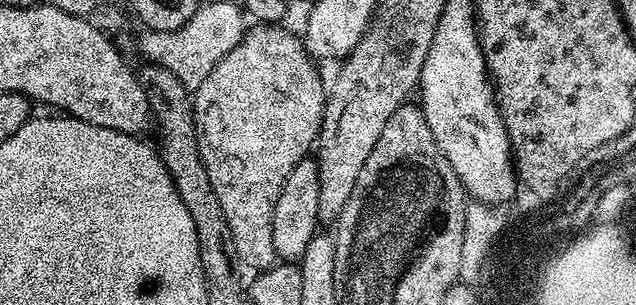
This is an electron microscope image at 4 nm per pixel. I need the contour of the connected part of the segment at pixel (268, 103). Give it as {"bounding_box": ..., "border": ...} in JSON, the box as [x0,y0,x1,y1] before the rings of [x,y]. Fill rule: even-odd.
{"bounding_box":[194,26,326,270],"border":[[[252,26],[244,33],[244,37],[230,54],[210,70],[210,75],[206,77],[206,82],[202,86],[194,89],[194,107],[196,110],[196,137],[200,147],[200,157],[206,166],[206,174],[210,174],[210,186],[214,186],[214,194],[218,194],[218,202],[222,202],[222,214],[226,214],[226,222],[230,222],[230,234],[234,234],[234,246],[240,255],[241,265],[254,268],[253,270],[263,270],[273,267],[277,263],[278,257],[274,250],[274,202],[278,202],[278,194],[286,182],[286,177],[290,175],[290,170],[298,166],[298,162],[305,159],[313,151],[316,138],[320,134],[320,123],[324,117],[324,102],[326,99],[326,84],[320,81],[320,72],[311,56],[308,55],[307,48],[304,47],[301,37],[292,32],[287,32],[284,26]]]}

